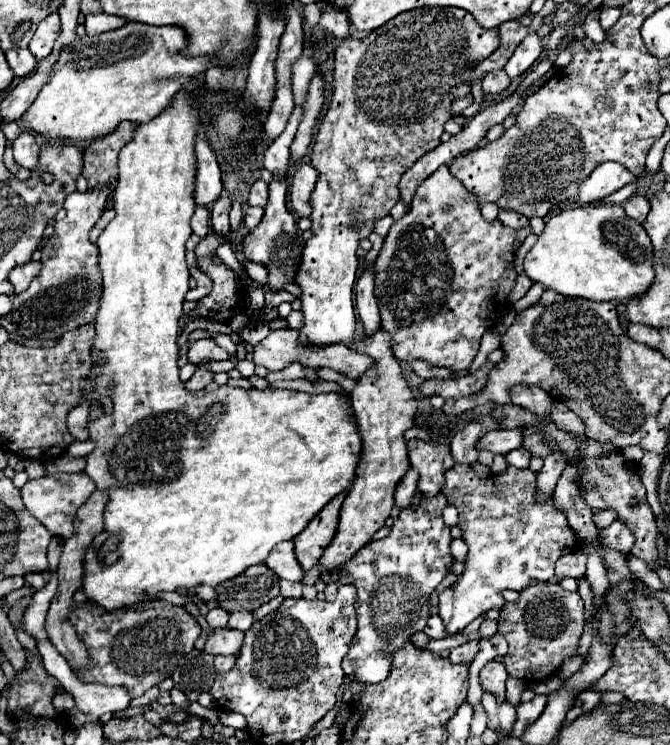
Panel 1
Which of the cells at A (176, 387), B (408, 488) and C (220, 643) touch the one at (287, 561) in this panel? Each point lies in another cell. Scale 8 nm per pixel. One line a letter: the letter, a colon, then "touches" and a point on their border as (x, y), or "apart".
A: touches (276, 545)
B: apart
C: apart

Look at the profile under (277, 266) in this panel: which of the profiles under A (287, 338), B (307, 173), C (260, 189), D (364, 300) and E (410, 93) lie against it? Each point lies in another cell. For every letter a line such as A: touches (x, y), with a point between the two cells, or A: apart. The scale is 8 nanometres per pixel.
A: apart
B: touches (289, 185)
C: touches (267, 197)
D: apart
E: touches (300, 261)

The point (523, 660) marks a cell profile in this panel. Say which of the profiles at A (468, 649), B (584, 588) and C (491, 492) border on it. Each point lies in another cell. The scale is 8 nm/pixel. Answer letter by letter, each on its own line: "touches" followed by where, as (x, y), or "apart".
A: apart
B: touches (580, 596)
C: touches (537, 580)

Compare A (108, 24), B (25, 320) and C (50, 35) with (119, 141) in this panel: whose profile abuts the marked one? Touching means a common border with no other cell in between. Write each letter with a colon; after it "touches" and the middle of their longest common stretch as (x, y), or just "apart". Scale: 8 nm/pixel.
A: apart
B: touches (97, 185)
C: apart

